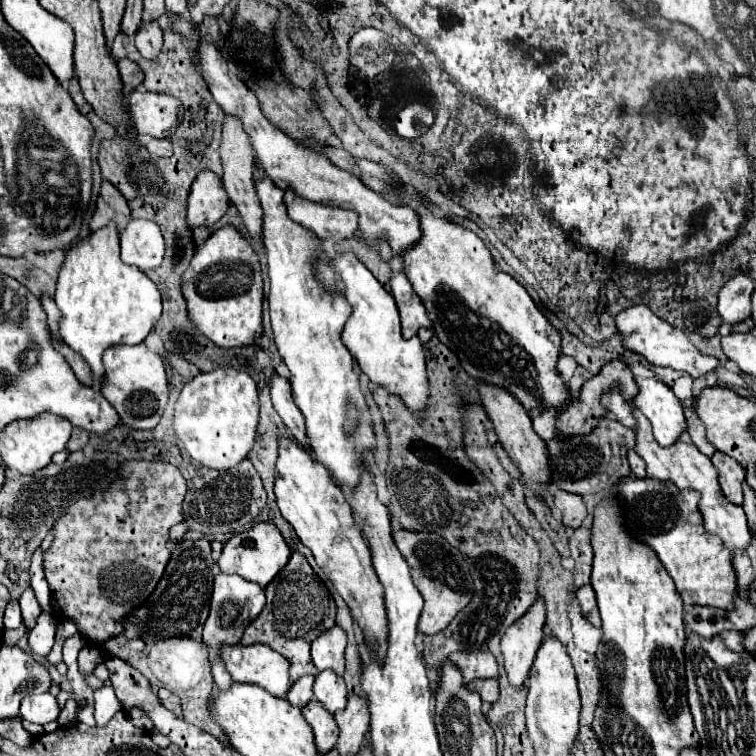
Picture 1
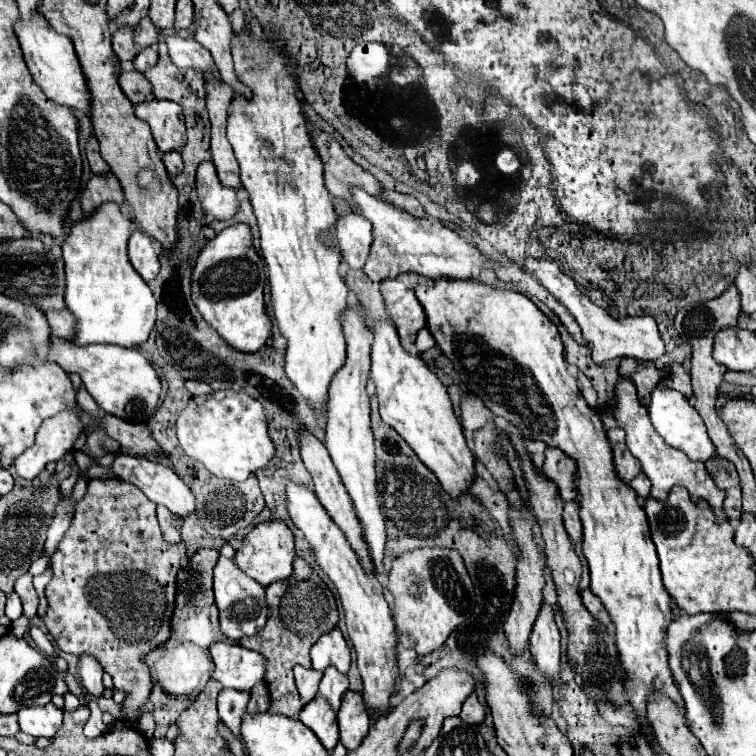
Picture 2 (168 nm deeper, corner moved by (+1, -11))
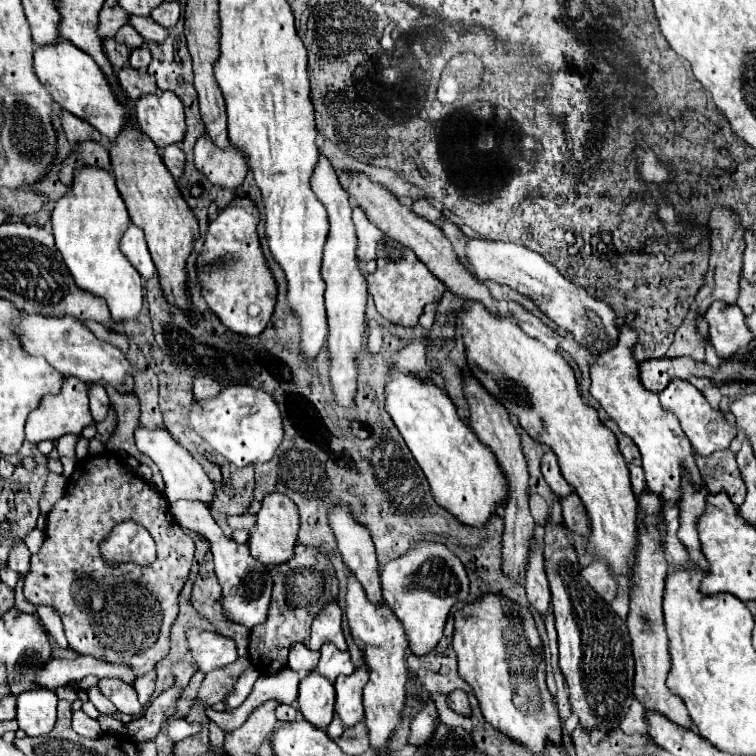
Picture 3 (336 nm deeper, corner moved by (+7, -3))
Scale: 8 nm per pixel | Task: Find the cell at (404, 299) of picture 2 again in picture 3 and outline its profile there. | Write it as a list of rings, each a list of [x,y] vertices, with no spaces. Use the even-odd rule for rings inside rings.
[[[398,246],[396,250],[400,252],[400,258],[396,260],[388,260],[388,254],[382,248],[378,250],[378,268],[374,274],[366,274],[368,292],[374,298],[376,310],[386,320],[398,326],[416,326],[418,318],[424,312],[424,306],[440,300],[442,294],[446,292],[446,286],[440,280],[436,280],[436,276],[432,276],[432,272],[410,248]]]

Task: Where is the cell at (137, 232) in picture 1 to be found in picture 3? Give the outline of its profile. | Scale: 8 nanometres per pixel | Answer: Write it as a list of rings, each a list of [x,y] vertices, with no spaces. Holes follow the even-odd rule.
[[[130,224],[128,230],[122,234],[120,252],[130,260],[130,264],[140,272],[140,276],[144,280],[150,280],[154,276],[156,266],[150,258],[148,246],[146,246],[146,240],[144,240],[144,232],[138,226]]]

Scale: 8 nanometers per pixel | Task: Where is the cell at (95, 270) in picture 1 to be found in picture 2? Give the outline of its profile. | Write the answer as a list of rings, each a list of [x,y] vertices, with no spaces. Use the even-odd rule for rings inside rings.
[[[104,204],[102,212],[82,220],[72,226],[70,236],[62,244],[62,258],[66,268],[66,292],[64,302],[70,314],[74,316],[74,338],[72,342],[78,346],[106,342],[118,344],[124,348],[136,348],[148,340],[154,324],[156,324],[156,300],[148,288],[148,284],[138,276],[132,268],[126,252],[126,242],[130,236],[132,220],[126,218],[116,204]]]

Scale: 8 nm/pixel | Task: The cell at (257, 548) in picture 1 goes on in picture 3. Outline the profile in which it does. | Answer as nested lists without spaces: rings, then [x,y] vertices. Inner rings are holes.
[[[280,492],[266,494],[264,500],[262,500],[262,508],[258,512],[254,532],[250,532],[248,548],[250,548],[252,556],[256,560],[260,560],[262,564],[266,564],[266,566],[276,566],[276,564],[288,562],[294,556],[298,528],[300,528],[300,516],[298,516],[296,504],[288,496],[284,496]]]

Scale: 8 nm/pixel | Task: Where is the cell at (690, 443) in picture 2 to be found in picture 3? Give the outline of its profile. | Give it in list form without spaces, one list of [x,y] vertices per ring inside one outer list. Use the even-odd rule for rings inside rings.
[[[680,378],[672,380],[672,384],[668,384],[664,392],[660,392],[660,402],[664,404],[664,408],[668,408],[668,410],[672,410],[676,414],[684,434],[688,436],[688,440],[690,440],[690,444],[694,448],[694,452],[700,454],[700,456],[708,456],[708,454],[712,454],[716,450],[728,448],[730,442],[738,434],[736,424],[730,422],[718,408],[712,408],[710,402],[704,398],[704,394],[700,390],[696,390],[686,380],[680,380]]]

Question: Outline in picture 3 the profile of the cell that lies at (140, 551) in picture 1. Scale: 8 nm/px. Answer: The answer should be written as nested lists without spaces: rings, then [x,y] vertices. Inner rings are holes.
[[[118,454],[86,456],[78,464],[92,466],[74,468],[66,494],[48,512],[44,544],[30,558],[24,596],[32,604],[52,606],[60,614],[66,640],[78,654],[132,664],[140,676],[170,652],[170,628],[178,616],[178,594],[194,562],[194,540],[170,514],[164,494],[140,474],[126,472]],[[120,520],[134,520],[152,534],[158,548],[154,564],[108,568],[100,560],[100,540]]]

